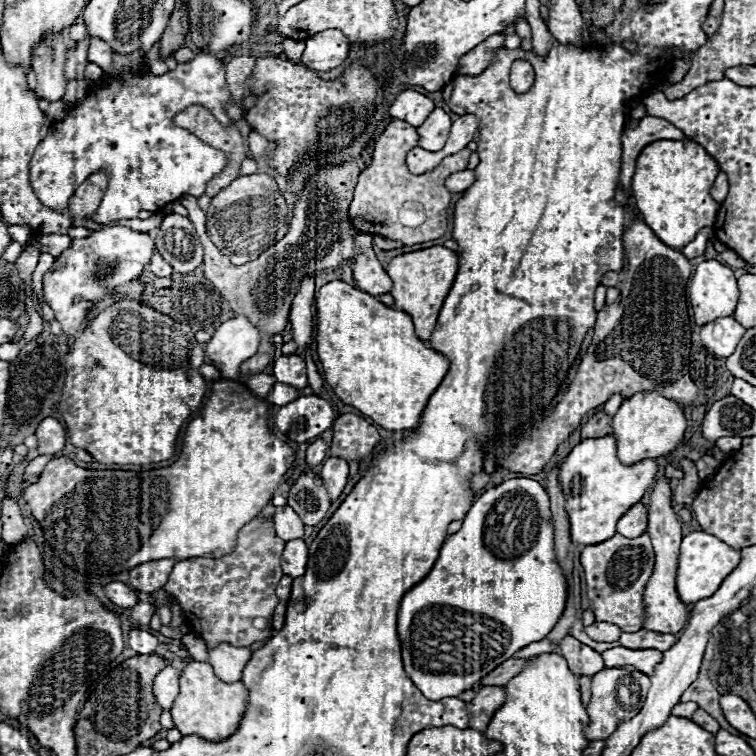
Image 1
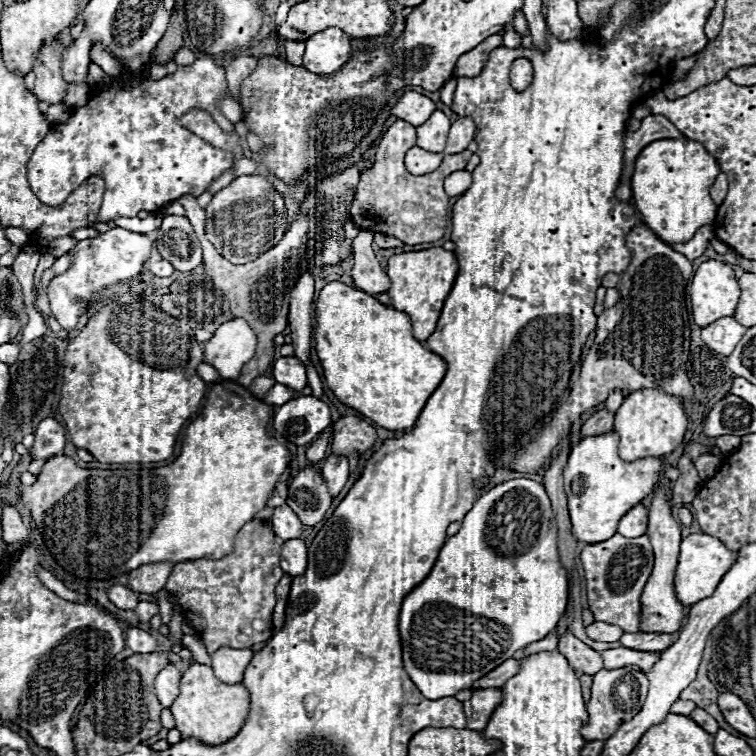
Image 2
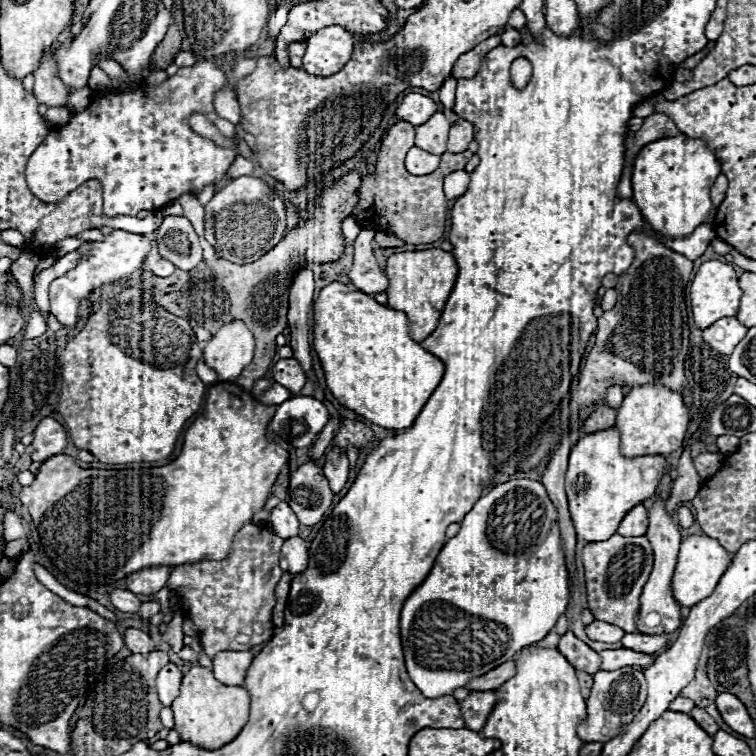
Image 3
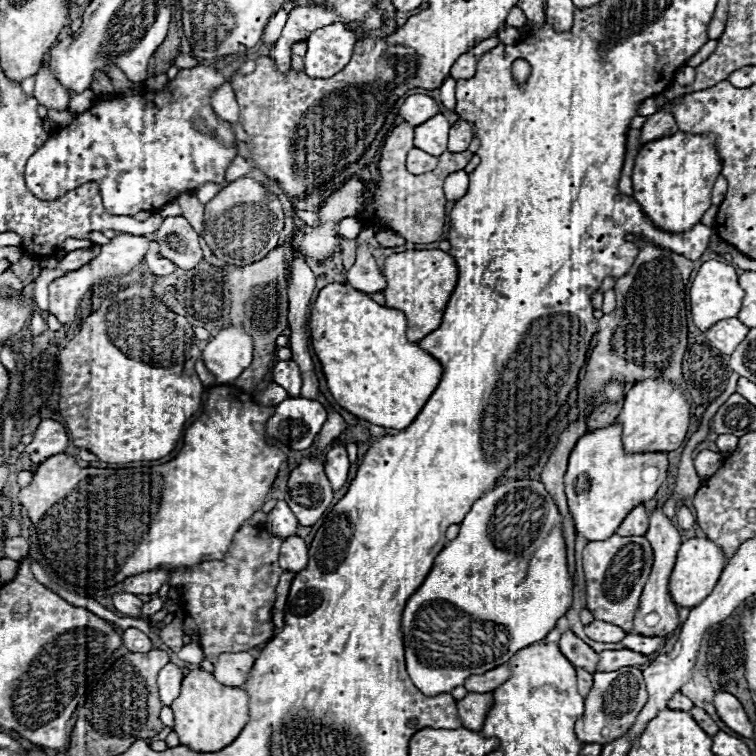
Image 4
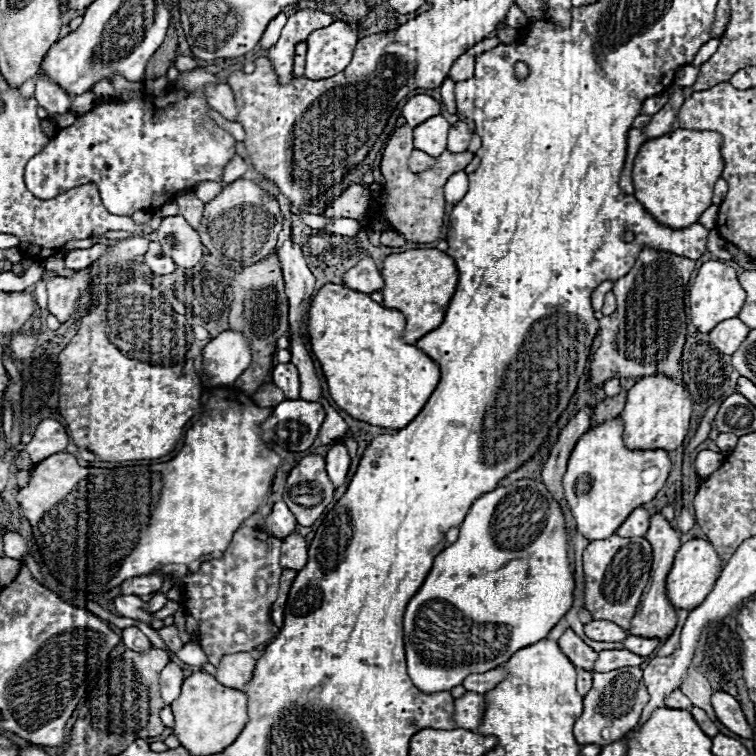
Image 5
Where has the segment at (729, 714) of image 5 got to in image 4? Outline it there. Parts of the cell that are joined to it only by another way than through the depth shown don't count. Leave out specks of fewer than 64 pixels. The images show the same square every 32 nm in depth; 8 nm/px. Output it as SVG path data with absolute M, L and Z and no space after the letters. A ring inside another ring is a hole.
M716 692L714 694L714 706L716 706L716 712L718 712L720 720L730 730L734 730L736 734L740 734L744 738L752 738L754 736L754 728L752 728L748 716L746 716L742 704L738 702L738 698L734 698L728 692Z

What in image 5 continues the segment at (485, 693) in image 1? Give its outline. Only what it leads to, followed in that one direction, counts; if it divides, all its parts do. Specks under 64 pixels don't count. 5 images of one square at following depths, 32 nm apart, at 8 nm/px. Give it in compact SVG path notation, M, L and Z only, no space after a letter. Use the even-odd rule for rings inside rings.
M466 692L464 696L456 698L456 702L454 702L454 722L456 722L456 726L476 732L480 718L482 718L480 704L482 704L480 694Z

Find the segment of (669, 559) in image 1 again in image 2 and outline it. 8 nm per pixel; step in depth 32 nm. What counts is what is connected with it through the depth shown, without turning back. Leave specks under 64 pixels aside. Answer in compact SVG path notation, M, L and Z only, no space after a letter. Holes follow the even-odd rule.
M658 484L652 494L650 522L648 522L646 534L652 542L652 548L654 548L654 570L644 586L644 592L642 592L640 630L652 630L654 634L678 632L684 624L684 612L682 612L682 604L678 602L678 598L674 594L674 572L678 566L678 548L682 542L682 536L680 536L680 524L674 520L670 508L668 508L666 490L662 488L662 484Z

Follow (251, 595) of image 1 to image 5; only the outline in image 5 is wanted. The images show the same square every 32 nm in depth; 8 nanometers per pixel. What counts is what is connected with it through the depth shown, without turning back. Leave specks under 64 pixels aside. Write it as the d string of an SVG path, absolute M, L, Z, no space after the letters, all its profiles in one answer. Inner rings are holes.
M240 528L222 558L204 562L198 572L174 580L184 586L186 610L198 620L198 642L212 666L220 664L224 654L250 652L258 644L274 638L278 628L270 618L270 608L278 594L282 540L262 530Z

